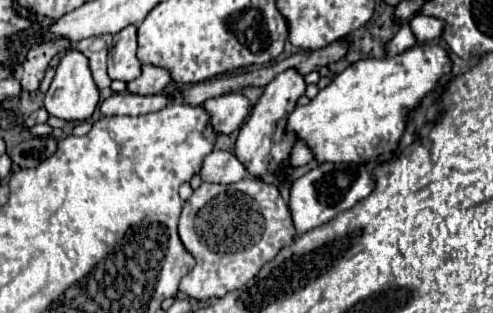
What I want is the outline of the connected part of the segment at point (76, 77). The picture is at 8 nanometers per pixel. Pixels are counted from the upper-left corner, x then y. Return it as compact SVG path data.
M67 51L65 57L61 59L61 63L57 67L57 73L51 81L51 87L45 95L45 111L51 117L81 123L81 121L87 121L93 115L97 103L99 103L99 89L93 83L87 59L79 51Z

